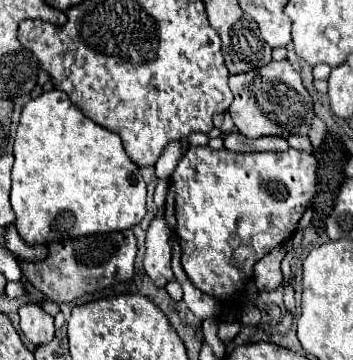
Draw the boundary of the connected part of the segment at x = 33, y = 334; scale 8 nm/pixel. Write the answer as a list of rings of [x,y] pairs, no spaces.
[[[25,304],[19,308],[19,326],[23,334],[35,344],[49,344],[53,340],[55,328],[53,328],[53,318],[37,304]]]

